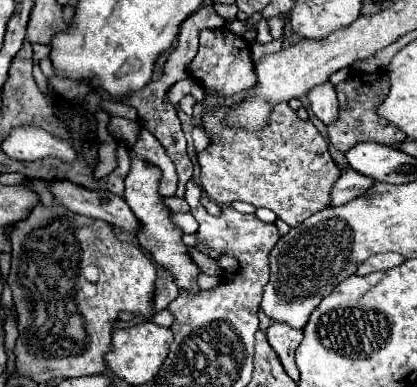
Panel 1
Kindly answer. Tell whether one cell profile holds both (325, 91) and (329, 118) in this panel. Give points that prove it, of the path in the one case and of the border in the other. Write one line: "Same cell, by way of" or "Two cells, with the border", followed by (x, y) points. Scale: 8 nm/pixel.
Same cell, by way of (328, 105)

